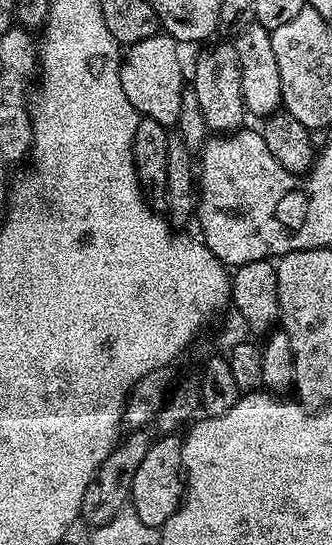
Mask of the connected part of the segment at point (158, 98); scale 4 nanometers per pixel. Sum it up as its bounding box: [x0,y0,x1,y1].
[119,32,185,128]

